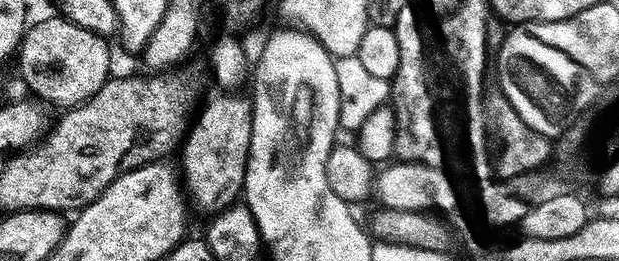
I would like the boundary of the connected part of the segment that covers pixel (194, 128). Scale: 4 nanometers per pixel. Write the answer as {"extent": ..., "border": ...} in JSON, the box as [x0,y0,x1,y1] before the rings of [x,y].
{"extent":[181,92,253,215],"border":[[[221,92],[218,93],[218,98],[214,102],[209,102],[205,106],[205,111],[196,115],[195,121],[192,123],[191,129],[188,131],[187,137],[183,142],[183,149],[181,154],[181,166],[185,169],[185,176],[183,172],[183,186],[187,191],[188,197],[191,199],[192,205],[197,205],[203,213],[212,215],[214,212],[222,212],[234,205],[242,197],[242,190],[244,188],[244,176],[247,172],[247,160],[248,152],[251,148],[251,134],[252,134],[252,116],[253,116],[253,104],[248,97],[245,98],[241,95],[241,92]]]}

